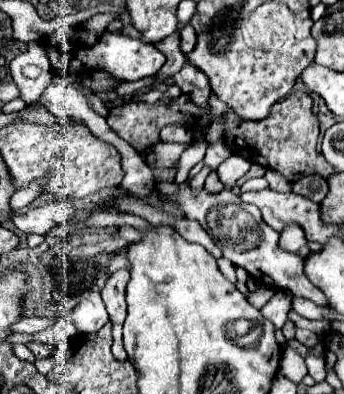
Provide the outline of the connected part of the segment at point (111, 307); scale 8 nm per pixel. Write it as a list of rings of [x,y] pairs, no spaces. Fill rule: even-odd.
[[[118,269],[116,273],[110,275],[110,279],[106,281],[104,289],[102,289],[102,301],[106,305],[106,311],[110,315],[110,323],[112,323],[112,355],[118,361],[126,361],[128,355],[122,347],[122,323],[126,319],[126,301],[124,301],[124,291],[126,291],[126,283],[130,279],[128,269]]]

